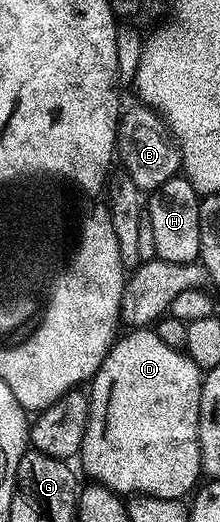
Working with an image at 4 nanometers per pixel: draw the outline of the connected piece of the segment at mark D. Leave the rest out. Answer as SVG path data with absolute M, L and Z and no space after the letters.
M133 329L125 334L110 347L91 380L89 424L79 460L93 478L90 480L110 487L122 496L138 494L153 495L156 499L184 500L198 486L197 478L203 475L199 439L202 368L184 350L159 341L156 330Z

